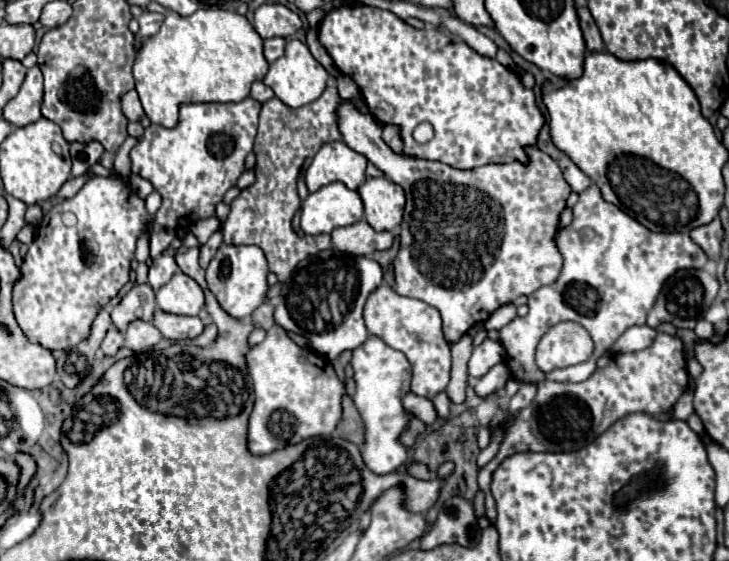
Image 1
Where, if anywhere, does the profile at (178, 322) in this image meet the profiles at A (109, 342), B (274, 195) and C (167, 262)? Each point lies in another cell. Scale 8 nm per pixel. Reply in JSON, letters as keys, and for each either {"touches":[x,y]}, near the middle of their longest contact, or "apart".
{"A":"apart","B":"apart","C":"apart"}

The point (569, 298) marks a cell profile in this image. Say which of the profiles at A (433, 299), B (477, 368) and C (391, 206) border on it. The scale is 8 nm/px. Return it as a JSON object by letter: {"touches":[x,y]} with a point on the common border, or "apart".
{"A":{"touches":[558,273]},"B":{"touches":[503,349]},"C":"apart"}

